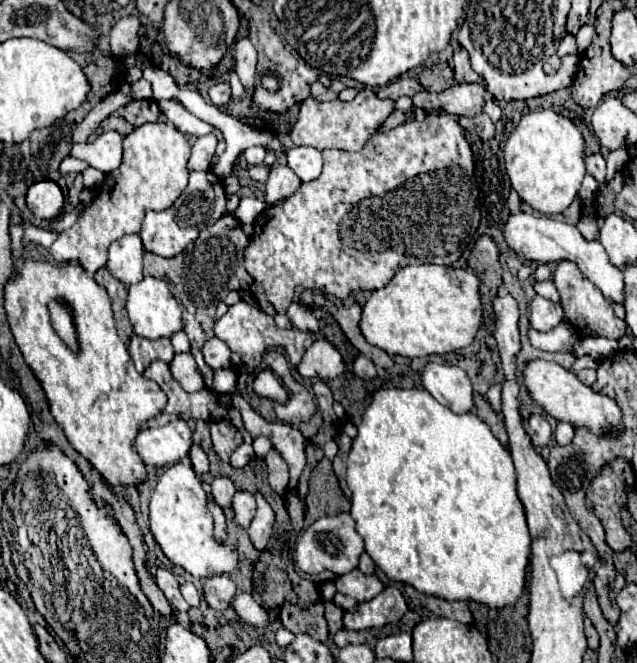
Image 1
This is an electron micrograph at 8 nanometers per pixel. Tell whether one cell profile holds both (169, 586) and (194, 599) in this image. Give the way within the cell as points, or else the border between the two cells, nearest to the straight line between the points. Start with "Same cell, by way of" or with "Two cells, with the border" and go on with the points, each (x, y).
Two cells, with the border (180, 582), (179, 589), (181, 590), (182, 596), (191, 607)

